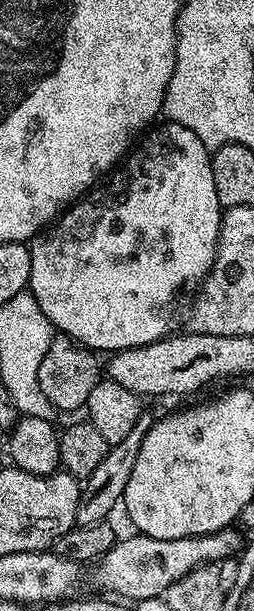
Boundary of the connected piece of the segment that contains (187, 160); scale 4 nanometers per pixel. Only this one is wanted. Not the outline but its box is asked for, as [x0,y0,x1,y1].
[28,120,222,352]

